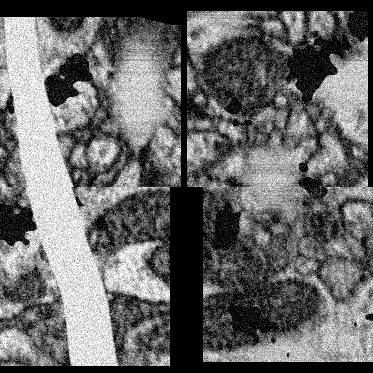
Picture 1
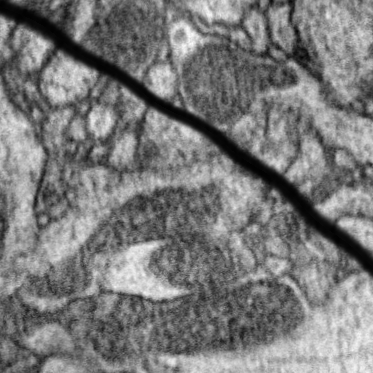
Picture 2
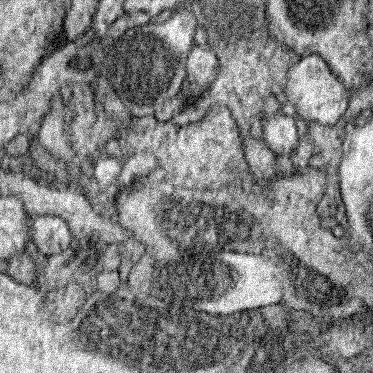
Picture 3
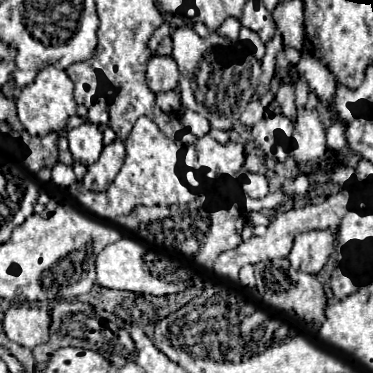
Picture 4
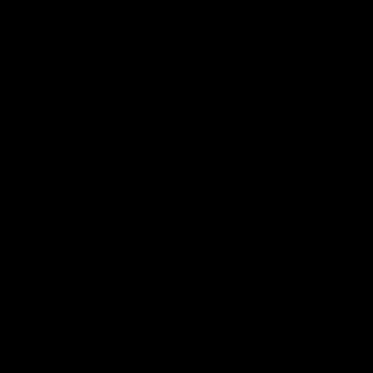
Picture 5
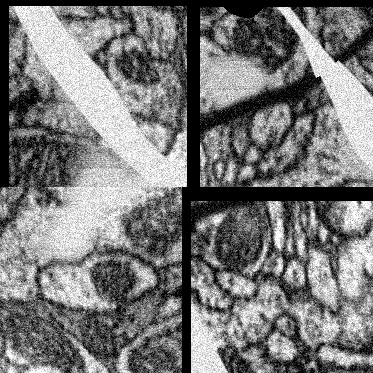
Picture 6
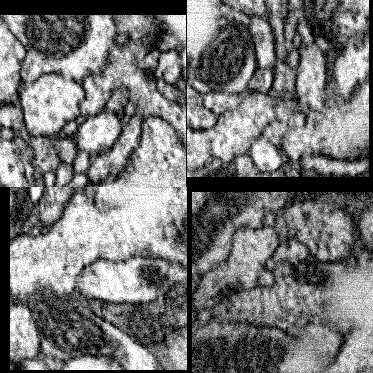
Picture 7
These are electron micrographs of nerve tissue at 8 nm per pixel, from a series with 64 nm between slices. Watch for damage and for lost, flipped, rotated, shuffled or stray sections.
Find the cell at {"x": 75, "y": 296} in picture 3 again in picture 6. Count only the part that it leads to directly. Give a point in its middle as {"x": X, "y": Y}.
{"x": 156, "y": 137}

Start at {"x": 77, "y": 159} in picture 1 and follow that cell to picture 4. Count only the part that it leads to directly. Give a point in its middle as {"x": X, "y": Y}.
{"x": 64, "y": 177}

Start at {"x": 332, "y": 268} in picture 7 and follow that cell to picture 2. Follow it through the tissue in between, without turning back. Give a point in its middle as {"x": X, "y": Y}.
{"x": 307, "y": 243}

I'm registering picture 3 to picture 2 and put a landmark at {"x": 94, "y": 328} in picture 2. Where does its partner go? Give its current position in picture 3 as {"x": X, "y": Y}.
{"x": 286, "y": 339}

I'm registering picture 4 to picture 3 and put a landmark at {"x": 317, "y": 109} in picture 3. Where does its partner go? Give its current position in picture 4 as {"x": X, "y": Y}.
{"x": 48, "y": 119}

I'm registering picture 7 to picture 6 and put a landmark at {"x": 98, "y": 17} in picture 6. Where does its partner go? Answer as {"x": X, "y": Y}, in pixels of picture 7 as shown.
{"x": 266, "y": 227}

